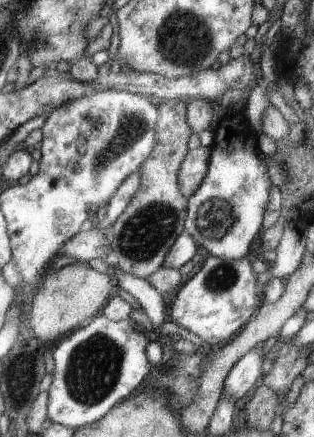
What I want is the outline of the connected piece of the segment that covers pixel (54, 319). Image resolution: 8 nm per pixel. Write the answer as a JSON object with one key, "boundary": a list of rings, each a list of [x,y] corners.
{"boundary":[[[76,261],[60,268],[52,272],[42,284],[38,284],[32,311],[27,316],[30,326],[38,338],[42,338],[47,345],[52,344],[52,340],[82,326],[86,318],[97,316],[104,309],[104,302],[110,298],[112,288],[110,276],[98,274],[87,262]]]}

